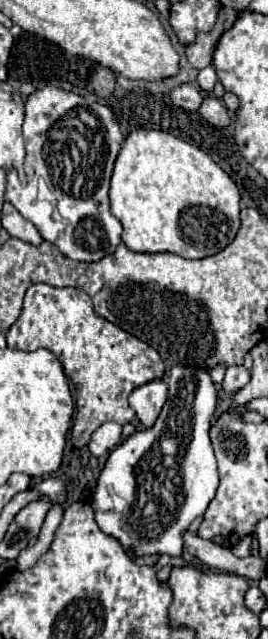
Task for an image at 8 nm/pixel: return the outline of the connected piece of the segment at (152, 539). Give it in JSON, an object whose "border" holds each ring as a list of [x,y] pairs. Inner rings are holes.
{"border":[[[174,367],[168,377],[168,401],[154,427],[136,431],[112,449],[98,477],[92,507],[96,511],[96,523],[106,535],[116,537],[126,549],[132,545],[140,557],[154,553],[182,555],[182,531],[206,511],[218,489],[218,469],[208,435],[214,411],[216,387],[208,371]],[[168,471],[170,487],[166,487]],[[156,499],[158,511],[154,505]]]}

